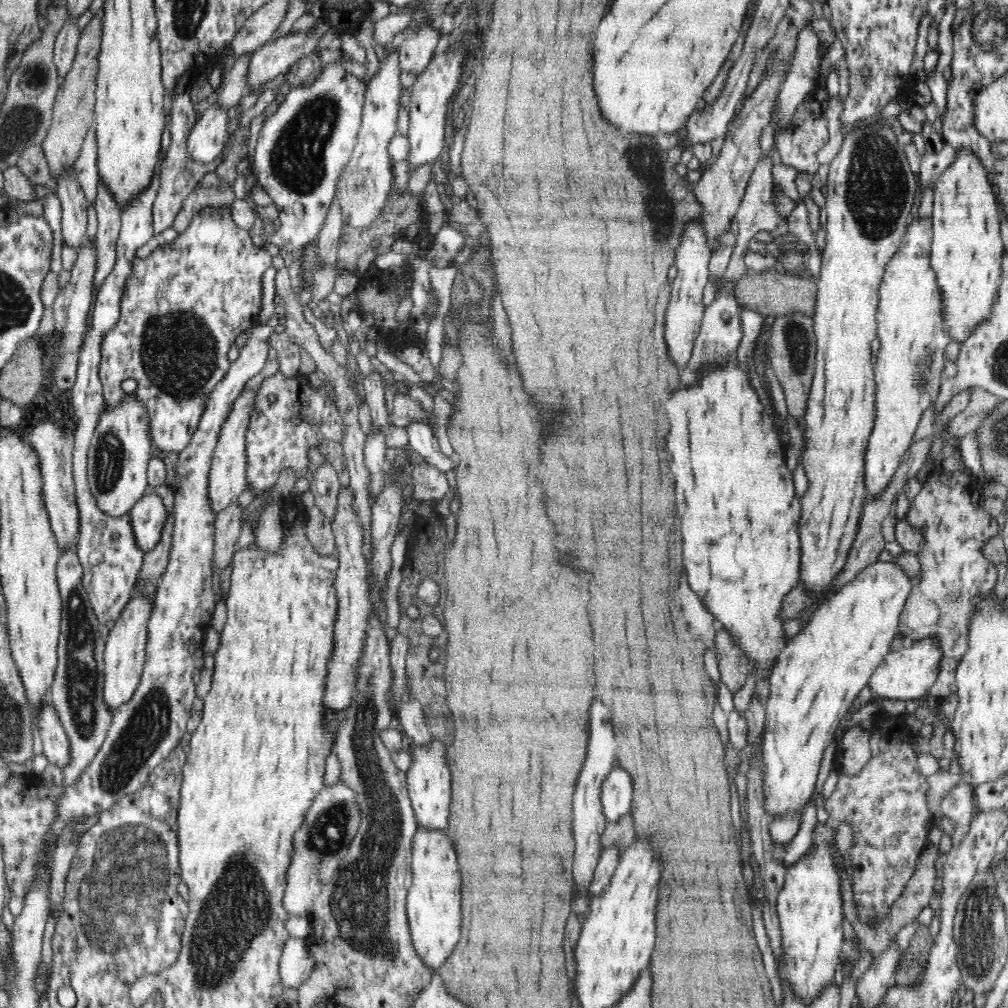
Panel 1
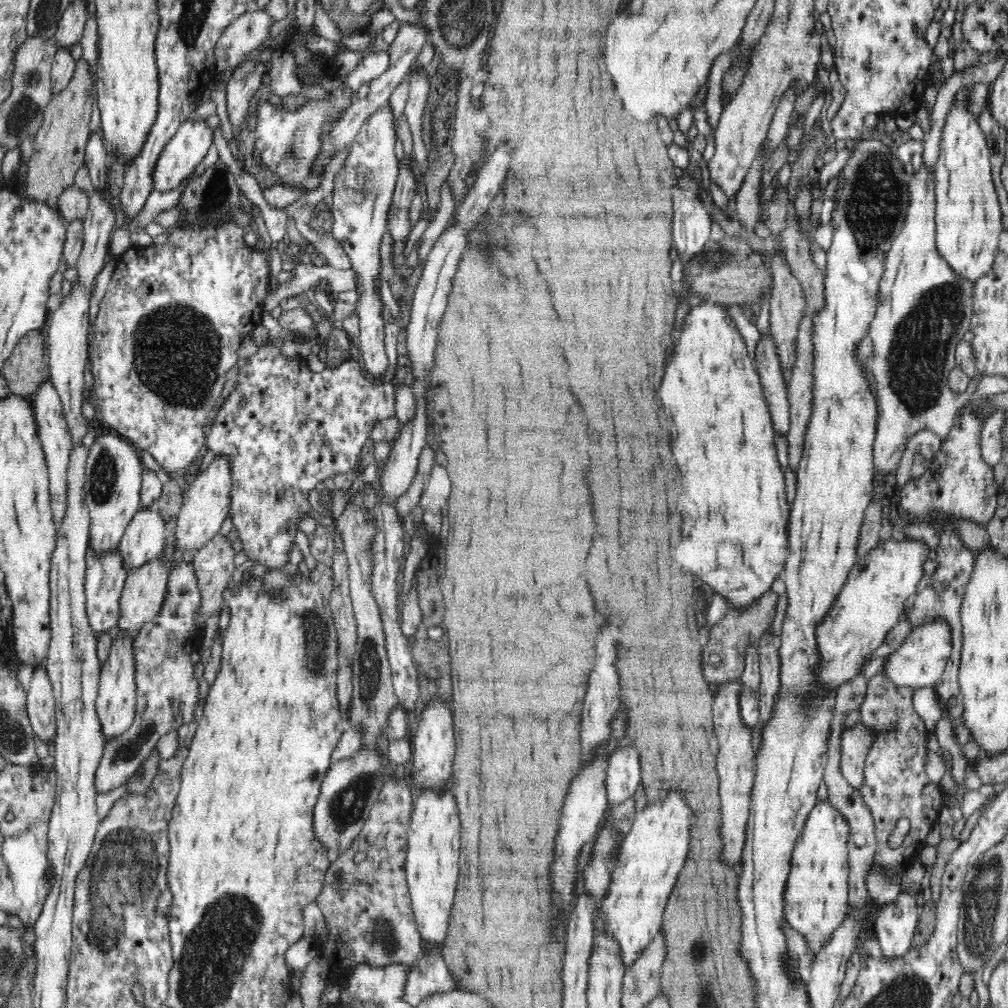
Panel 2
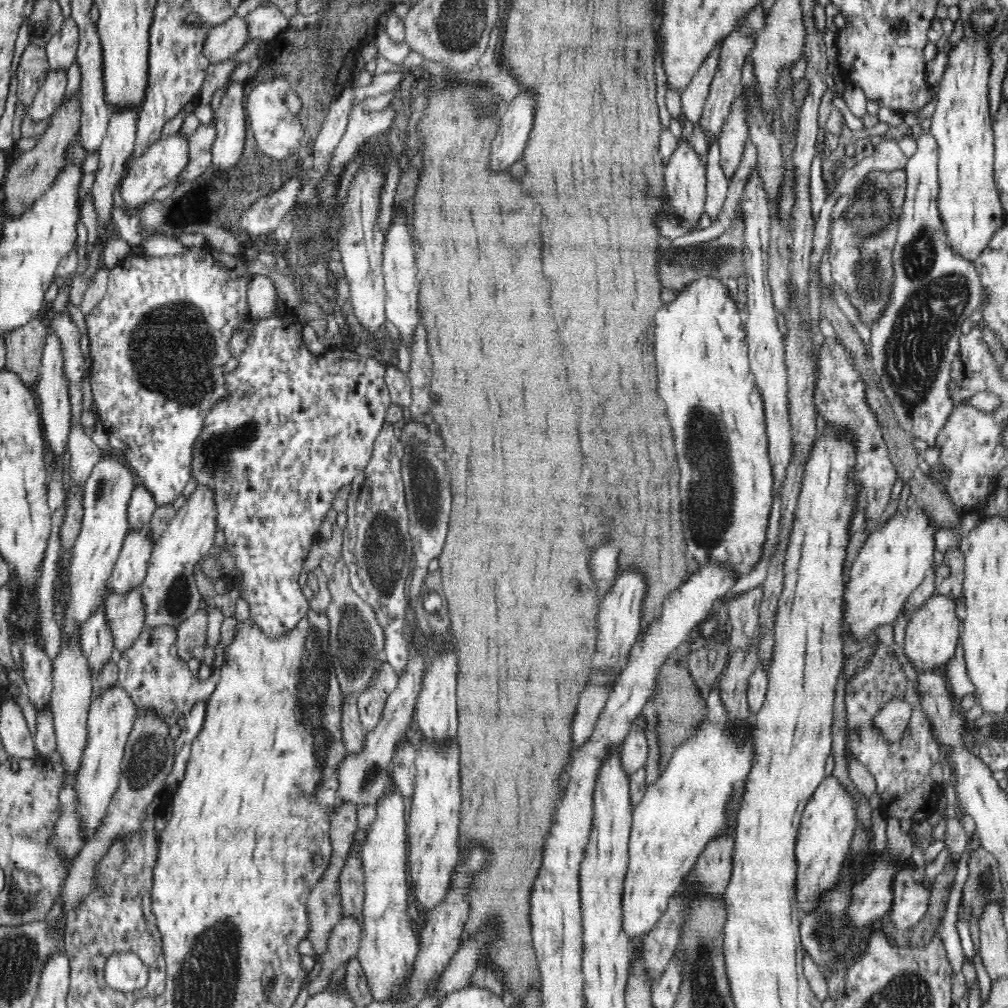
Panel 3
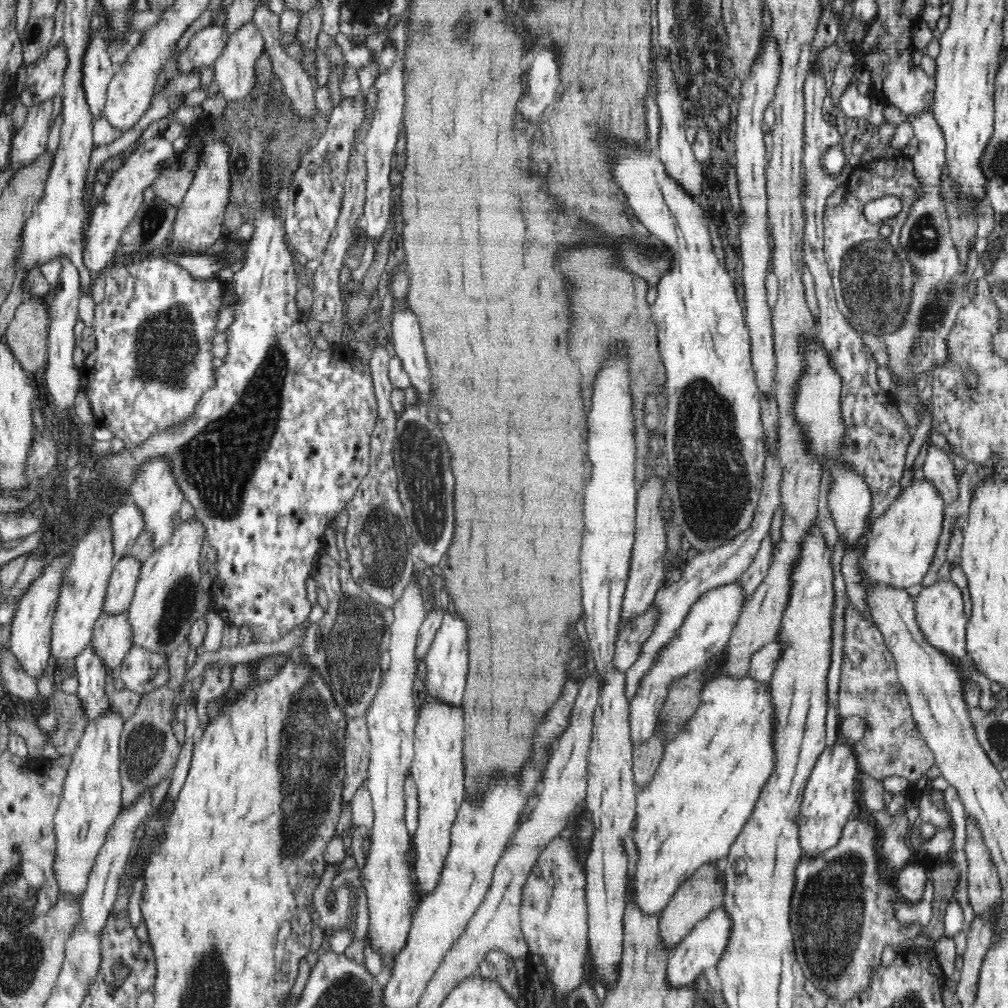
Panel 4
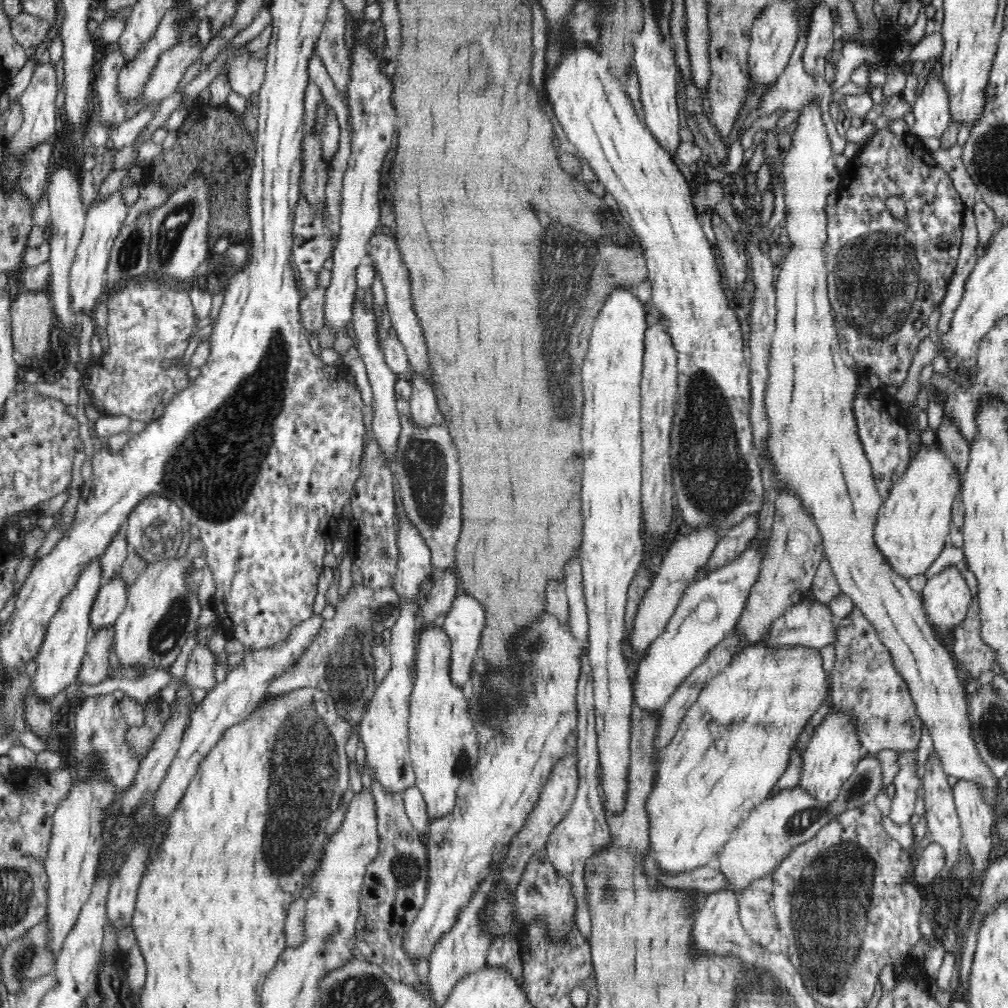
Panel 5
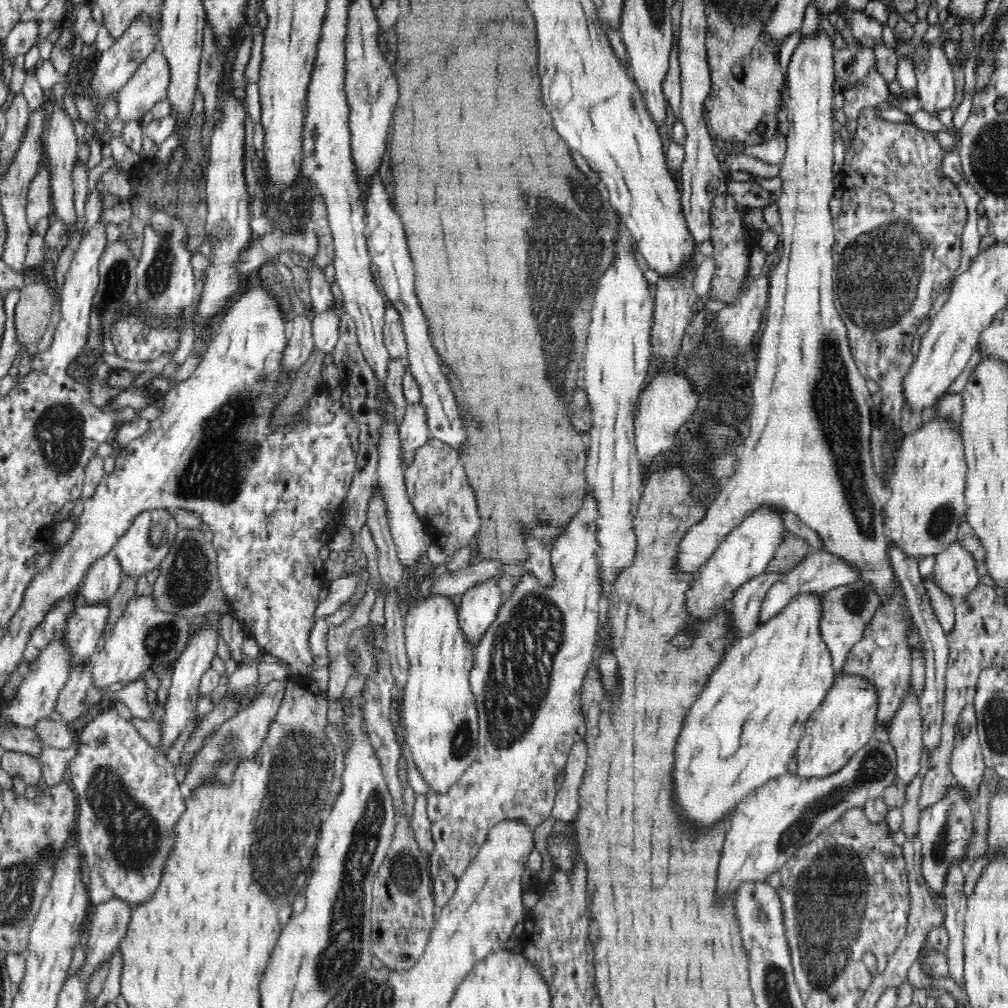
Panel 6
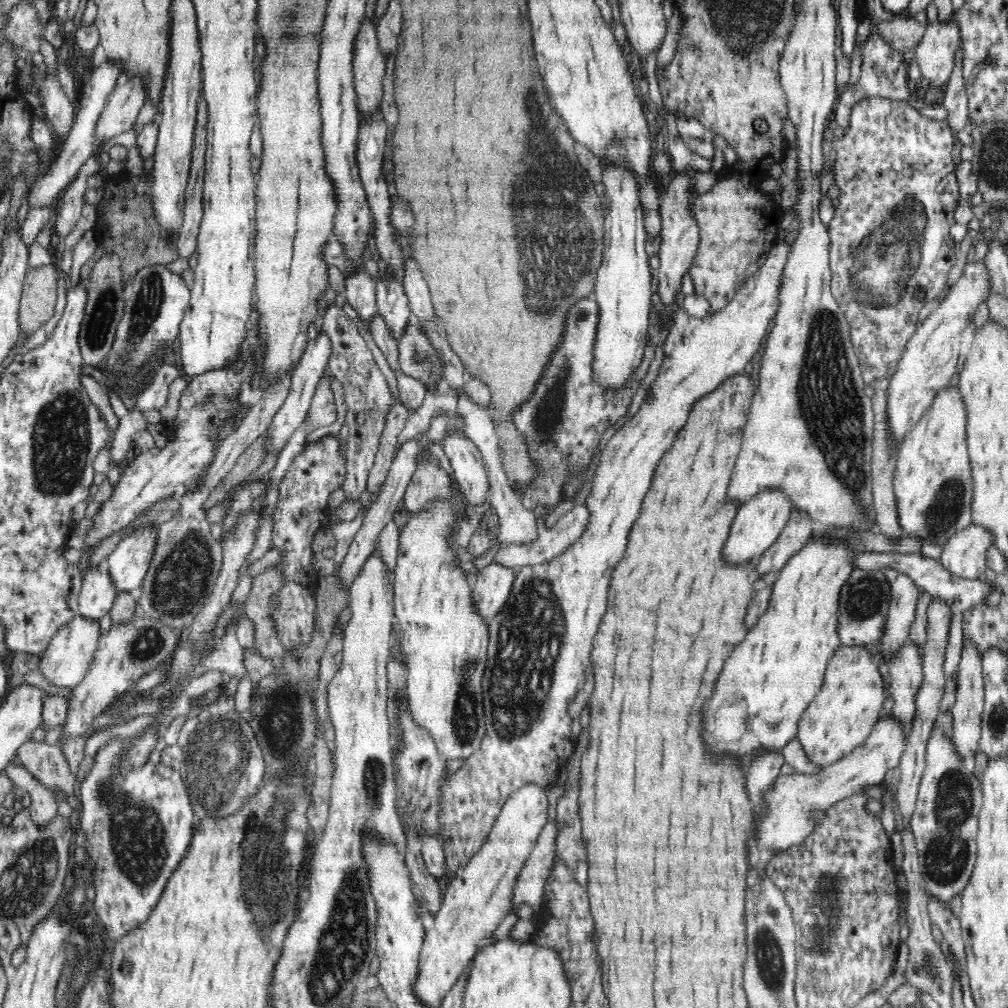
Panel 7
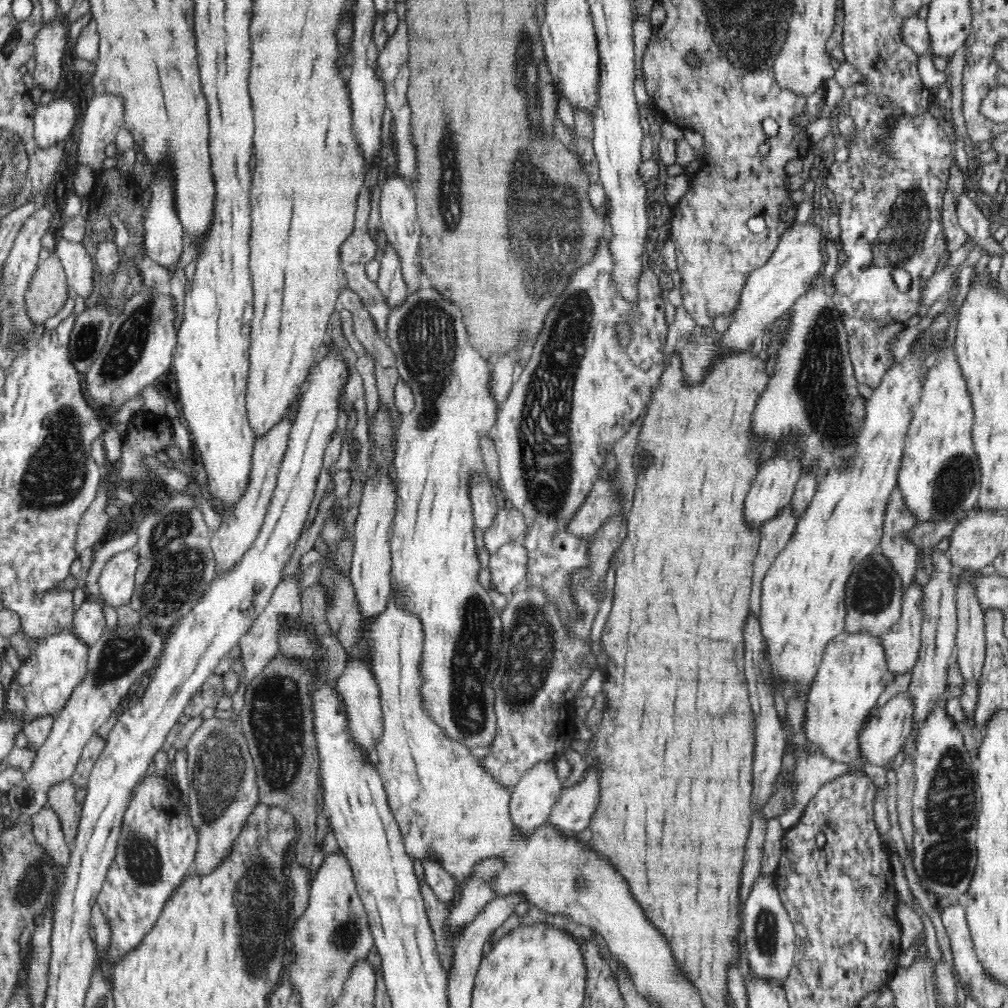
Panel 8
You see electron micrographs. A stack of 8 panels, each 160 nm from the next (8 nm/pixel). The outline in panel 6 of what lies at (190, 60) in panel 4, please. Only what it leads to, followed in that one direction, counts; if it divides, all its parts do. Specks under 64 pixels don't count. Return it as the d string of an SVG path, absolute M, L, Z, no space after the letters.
M160 46L145 58L135 74L117 92L119 120L136 121L160 100L167 98L170 67Z

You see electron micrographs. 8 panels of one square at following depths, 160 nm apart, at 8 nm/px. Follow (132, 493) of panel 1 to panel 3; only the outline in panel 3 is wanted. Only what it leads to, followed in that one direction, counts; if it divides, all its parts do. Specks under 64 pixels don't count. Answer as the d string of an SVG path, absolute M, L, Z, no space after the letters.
M103 454L96 462L90 477L86 480L83 491L83 519L78 540L69 562L69 599L65 615L77 626L82 626L96 608L105 602L106 586L119 558L125 536L129 532L127 506L132 491L137 485L132 469L122 460L122 455Z

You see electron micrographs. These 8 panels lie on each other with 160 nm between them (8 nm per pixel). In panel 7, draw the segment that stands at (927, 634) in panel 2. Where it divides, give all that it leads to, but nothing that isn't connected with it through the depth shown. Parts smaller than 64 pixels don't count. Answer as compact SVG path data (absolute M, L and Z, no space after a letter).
M970 523L950 538L939 558L951 575L974 580L987 569L987 553L995 546L990 529Z

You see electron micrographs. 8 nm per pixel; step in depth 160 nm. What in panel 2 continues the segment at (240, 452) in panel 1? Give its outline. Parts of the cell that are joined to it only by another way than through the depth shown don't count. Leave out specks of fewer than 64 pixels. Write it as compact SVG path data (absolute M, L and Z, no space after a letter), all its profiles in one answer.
M226 455L214 458L210 466L198 475L189 489L183 493L182 504L177 512L176 530L174 530L178 552L200 550L206 547L207 543L218 534L222 522L229 514L232 473L230 473L228 459L225 457Z

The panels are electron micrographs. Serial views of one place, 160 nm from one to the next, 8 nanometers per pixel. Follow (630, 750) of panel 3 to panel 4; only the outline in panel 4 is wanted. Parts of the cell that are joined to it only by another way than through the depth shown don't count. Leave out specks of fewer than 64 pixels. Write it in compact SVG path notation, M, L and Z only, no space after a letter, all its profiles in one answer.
M739 580L724 586L719 586L700 595L690 607L684 622L677 628L677 633L658 653L656 662L640 679L638 692L632 697L629 708L630 738L633 746L645 743L655 731L658 714L666 702L666 694L674 678L686 676L696 668L705 668L710 664L714 654L722 652L727 646L731 632L734 630L744 604L744 589Z

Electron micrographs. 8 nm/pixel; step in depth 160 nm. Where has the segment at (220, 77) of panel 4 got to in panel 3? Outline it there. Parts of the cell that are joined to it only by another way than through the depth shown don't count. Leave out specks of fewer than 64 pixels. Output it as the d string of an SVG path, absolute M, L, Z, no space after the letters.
M274 6L273 9L258 9L245 16L248 29L248 40L259 38L265 44L270 44L274 38L284 30L287 30L287 20Z

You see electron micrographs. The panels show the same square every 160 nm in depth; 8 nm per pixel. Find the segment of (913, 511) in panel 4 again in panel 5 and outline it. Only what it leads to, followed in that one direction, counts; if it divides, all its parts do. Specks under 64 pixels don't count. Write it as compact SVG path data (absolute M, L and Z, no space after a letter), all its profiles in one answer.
M938 443L921 446L906 472L883 501L873 529L874 541L892 569L906 579L924 574L949 544L952 504L961 492L961 475Z

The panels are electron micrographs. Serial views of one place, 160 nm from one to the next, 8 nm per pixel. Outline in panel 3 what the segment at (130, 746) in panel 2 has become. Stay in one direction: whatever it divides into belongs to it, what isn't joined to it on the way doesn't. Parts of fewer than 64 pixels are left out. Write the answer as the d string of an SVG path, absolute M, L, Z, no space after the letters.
M148 626L138 635L135 643L122 652L117 662L119 671L116 680L134 701L137 714L150 715L149 712L154 711L160 719L172 714L186 717L196 701L208 700L216 690L220 674L211 674L204 682L192 675L189 665L177 653L176 639L176 626Z

